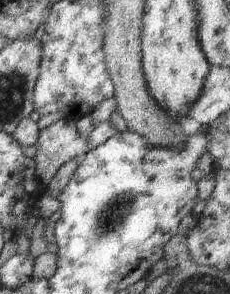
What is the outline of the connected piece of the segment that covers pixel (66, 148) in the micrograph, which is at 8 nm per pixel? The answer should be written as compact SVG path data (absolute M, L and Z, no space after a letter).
M60 120L40 130L34 156L36 175L47 186L56 170L71 159L89 152L88 138L84 139L76 129L77 121Z

